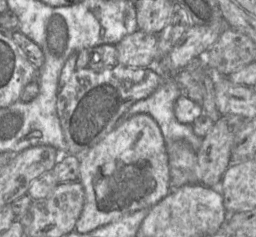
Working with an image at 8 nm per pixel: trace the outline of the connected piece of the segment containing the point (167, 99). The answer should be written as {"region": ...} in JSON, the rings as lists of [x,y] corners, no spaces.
{"region":[[[175,75],[168,76],[151,95],[135,102],[122,121],[138,113],[149,114],[157,122],[166,143],[182,140],[197,152],[203,139],[194,133],[190,124],[183,124],[176,119],[174,104],[181,95],[181,89]]]}

